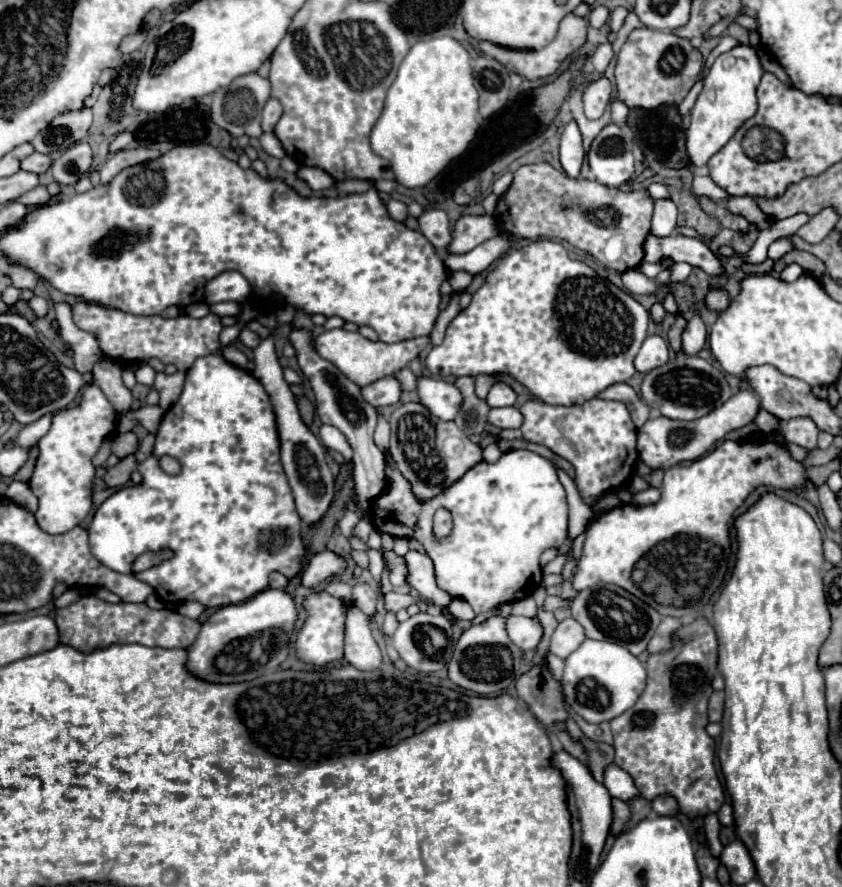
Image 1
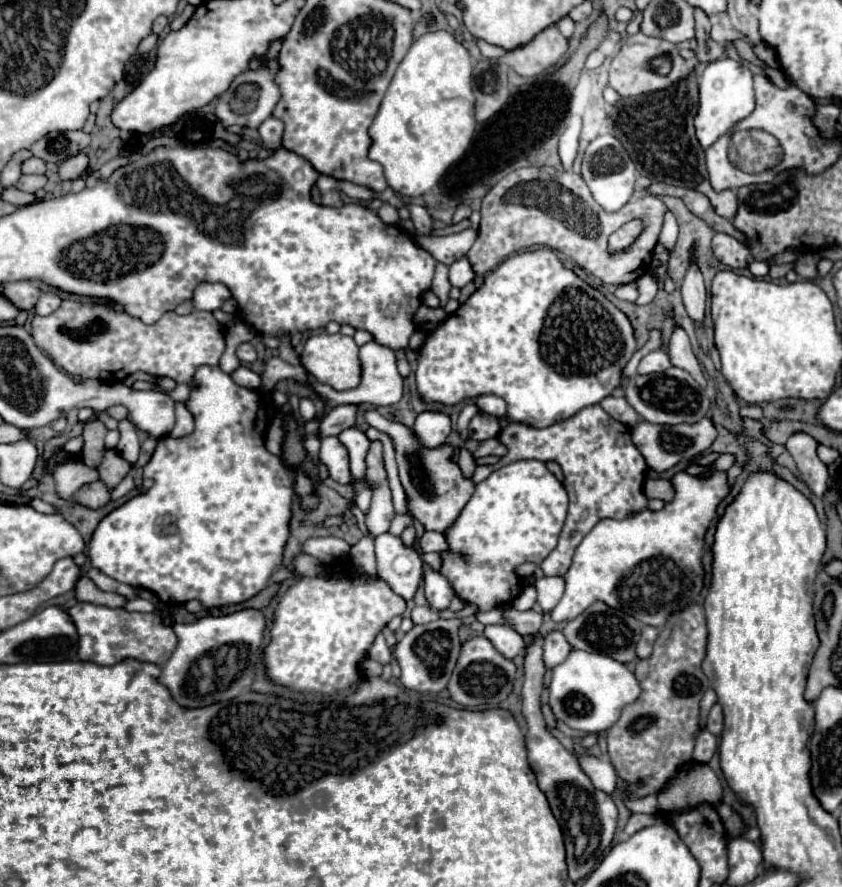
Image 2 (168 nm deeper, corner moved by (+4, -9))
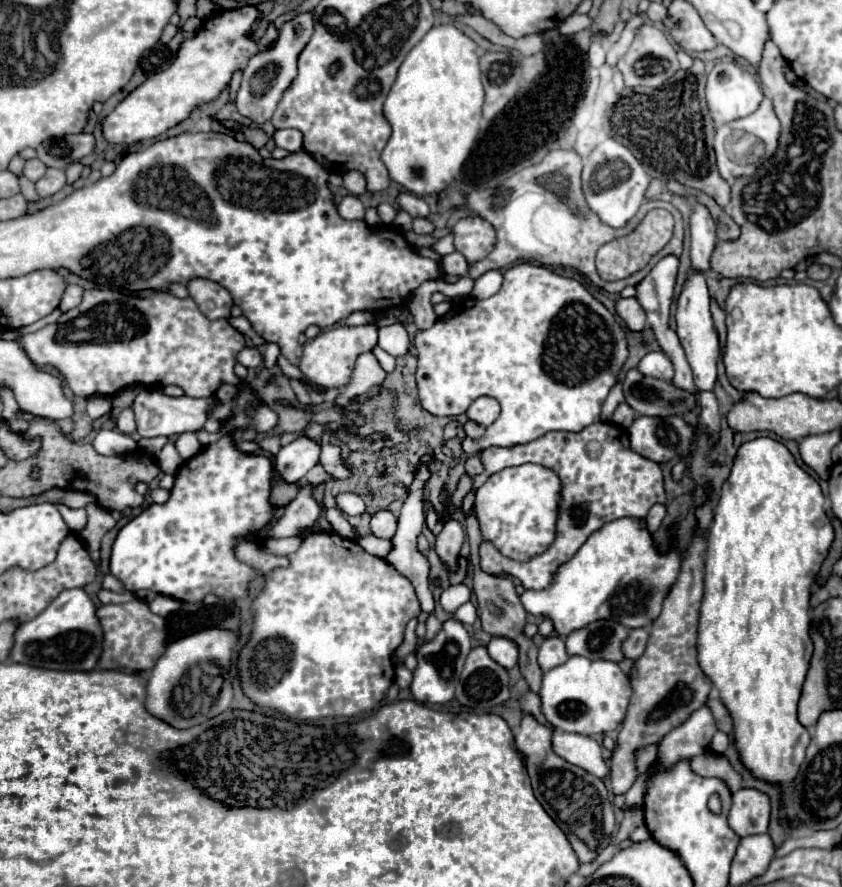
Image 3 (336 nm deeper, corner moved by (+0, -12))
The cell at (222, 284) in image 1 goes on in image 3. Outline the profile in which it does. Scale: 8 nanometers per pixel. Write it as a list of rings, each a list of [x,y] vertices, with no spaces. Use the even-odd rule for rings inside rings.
[[[192,278],[186,288],[206,318],[230,318],[232,296],[224,286],[206,278]]]

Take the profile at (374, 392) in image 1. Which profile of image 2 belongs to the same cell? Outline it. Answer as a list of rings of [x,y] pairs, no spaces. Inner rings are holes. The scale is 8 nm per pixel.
[[[338,405],[336,409],[332,409],[320,423],[320,437],[328,437],[328,435],[338,435],[344,427],[352,427],[356,425],[360,407],[358,405]]]

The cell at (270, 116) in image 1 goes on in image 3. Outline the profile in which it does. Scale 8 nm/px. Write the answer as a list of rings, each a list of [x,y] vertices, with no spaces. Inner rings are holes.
[[[276,130],[272,138],[278,148],[284,148],[288,152],[302,152],[304,150],[304,146],[302,146],[304,136],[300,130]]]

